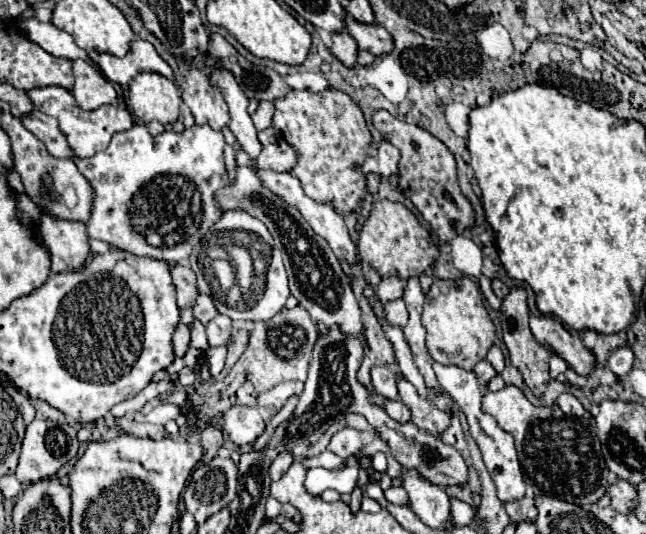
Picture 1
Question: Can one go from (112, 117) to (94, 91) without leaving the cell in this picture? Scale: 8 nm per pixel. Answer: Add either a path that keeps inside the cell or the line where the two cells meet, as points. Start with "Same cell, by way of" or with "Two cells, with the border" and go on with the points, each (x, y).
Two cells, with the border (71, 91), (78, 107), (87, 112), (94, 112), (104, 105), (115, 105), (122, 108), (125, 104)

